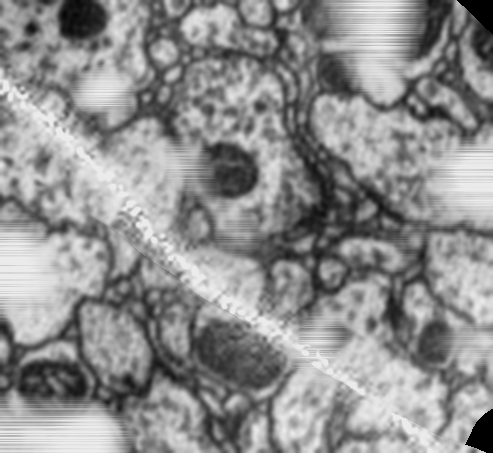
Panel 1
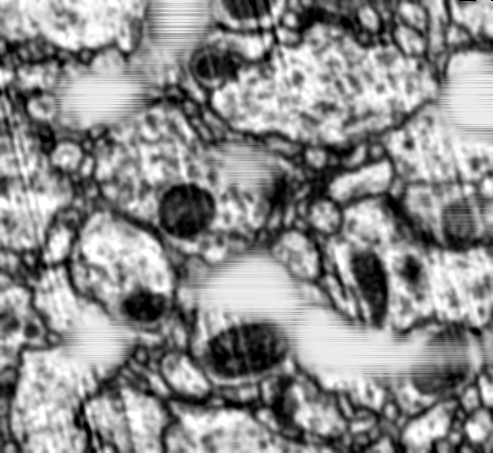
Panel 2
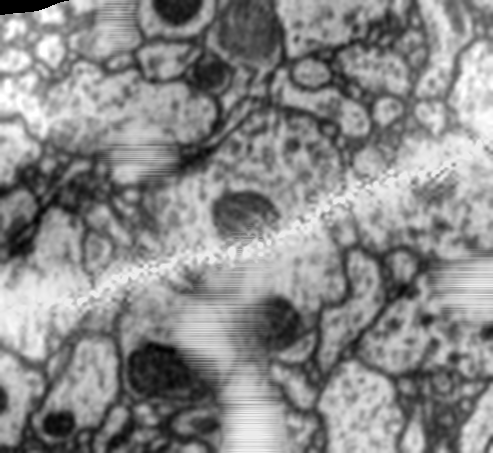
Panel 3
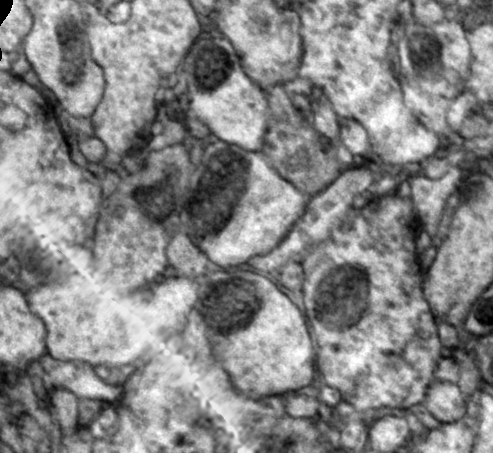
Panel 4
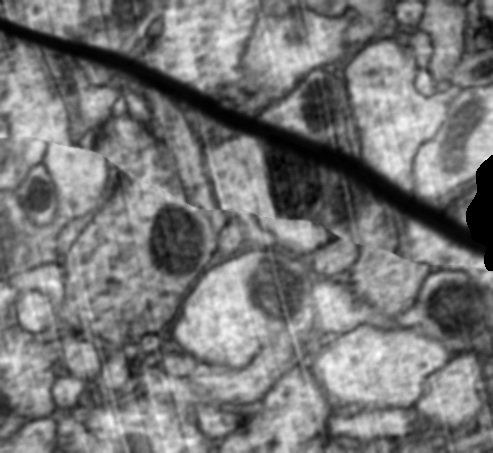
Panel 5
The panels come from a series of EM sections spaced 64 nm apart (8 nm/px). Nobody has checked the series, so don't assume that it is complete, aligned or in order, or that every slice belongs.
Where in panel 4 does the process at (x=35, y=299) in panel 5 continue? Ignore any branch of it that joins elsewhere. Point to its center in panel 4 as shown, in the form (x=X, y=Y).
(x=443, y=399)

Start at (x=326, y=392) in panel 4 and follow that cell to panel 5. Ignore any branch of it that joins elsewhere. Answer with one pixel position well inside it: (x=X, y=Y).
(x=150, y=343)

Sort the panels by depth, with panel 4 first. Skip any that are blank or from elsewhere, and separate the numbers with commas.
4, 5, 3, 1, 2

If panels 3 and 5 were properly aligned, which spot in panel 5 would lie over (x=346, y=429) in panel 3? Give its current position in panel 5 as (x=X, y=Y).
(x=384, y=355)

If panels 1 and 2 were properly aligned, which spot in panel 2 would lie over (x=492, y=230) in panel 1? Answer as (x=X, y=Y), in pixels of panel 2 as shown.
(x=430, y=94)

